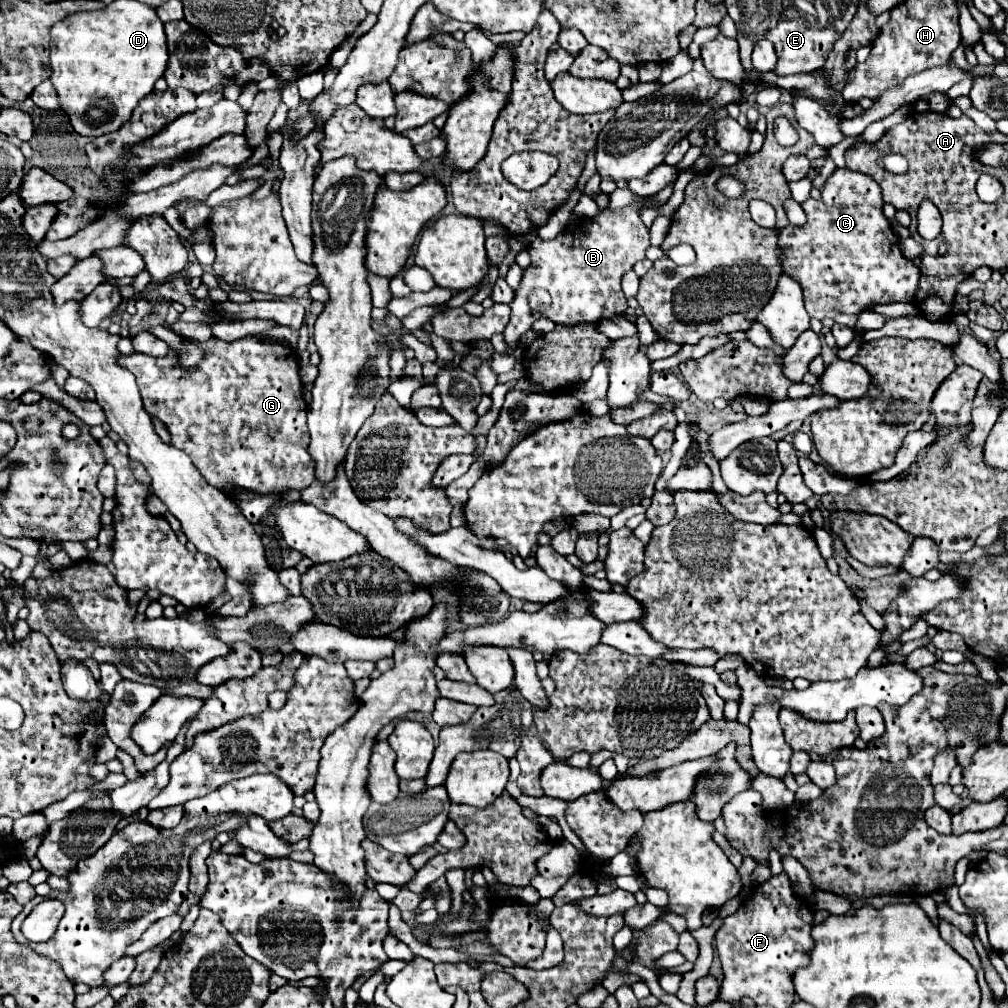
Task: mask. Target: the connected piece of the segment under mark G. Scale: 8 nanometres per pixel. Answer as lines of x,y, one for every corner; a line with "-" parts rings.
257,333
245,335
237,341
221,341
211,337
205,343
197,343
207,355
203,363
197,363
193,369
179,367
179,351
169,347
165,357
149,357
143,353
119,355
119,365
127,367
137,379
143,407
149,415
159,417
167,431
171,433
171,445
185,451
199,473
209,485
231,493
235,487
253,493
285,493
289,489
305,489
313,483
313,459
307,451
307,411
301,405
307,405
301,393
299,379
299,361
293,347
267,343
259,339

